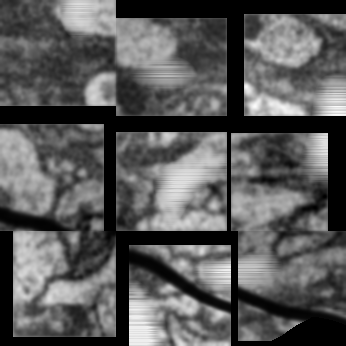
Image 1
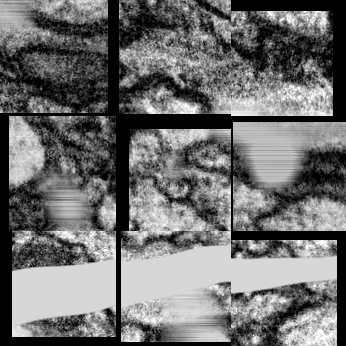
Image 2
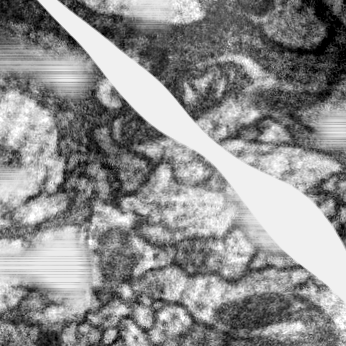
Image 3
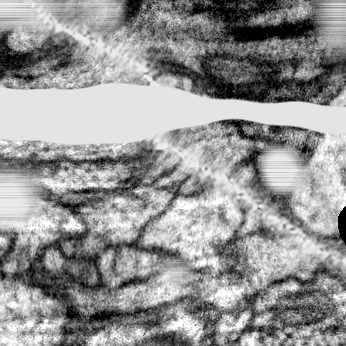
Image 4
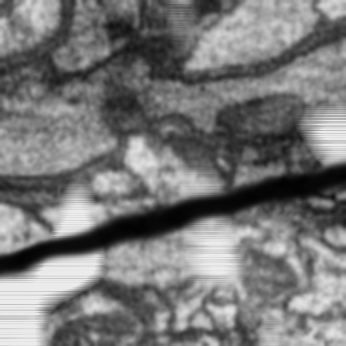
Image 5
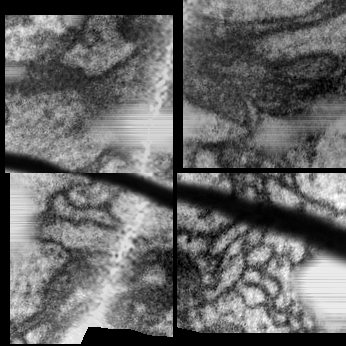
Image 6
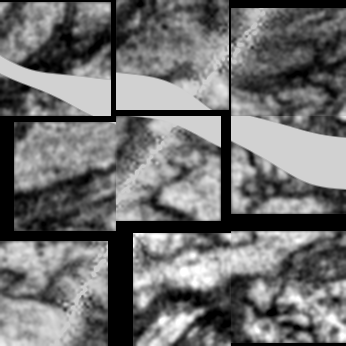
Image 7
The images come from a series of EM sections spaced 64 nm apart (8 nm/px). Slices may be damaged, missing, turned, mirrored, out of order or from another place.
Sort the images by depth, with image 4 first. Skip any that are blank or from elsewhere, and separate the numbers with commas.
4, 7, 2, 5, 6, 3, 1

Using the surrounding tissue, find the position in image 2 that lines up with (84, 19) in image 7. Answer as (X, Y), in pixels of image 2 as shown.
(238, 27)

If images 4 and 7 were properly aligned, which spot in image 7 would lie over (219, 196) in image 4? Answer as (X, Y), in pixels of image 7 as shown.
(241, 164)

